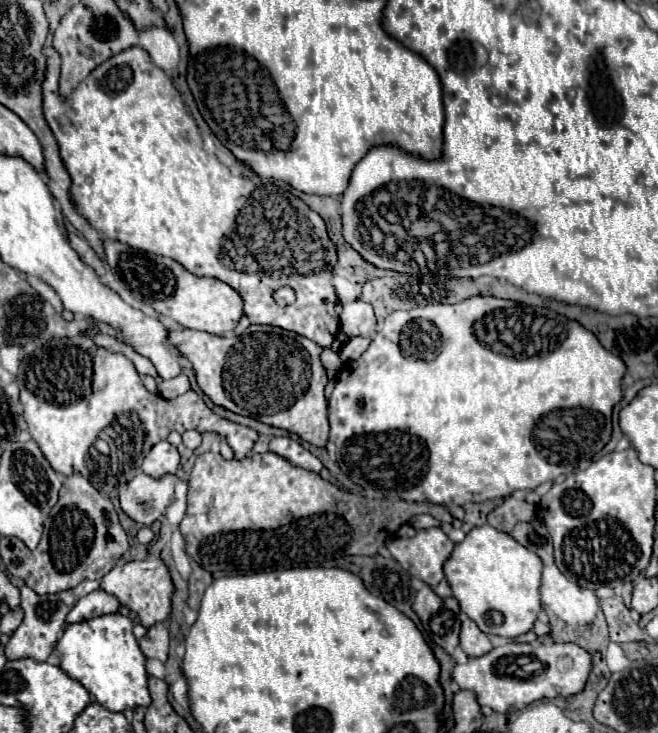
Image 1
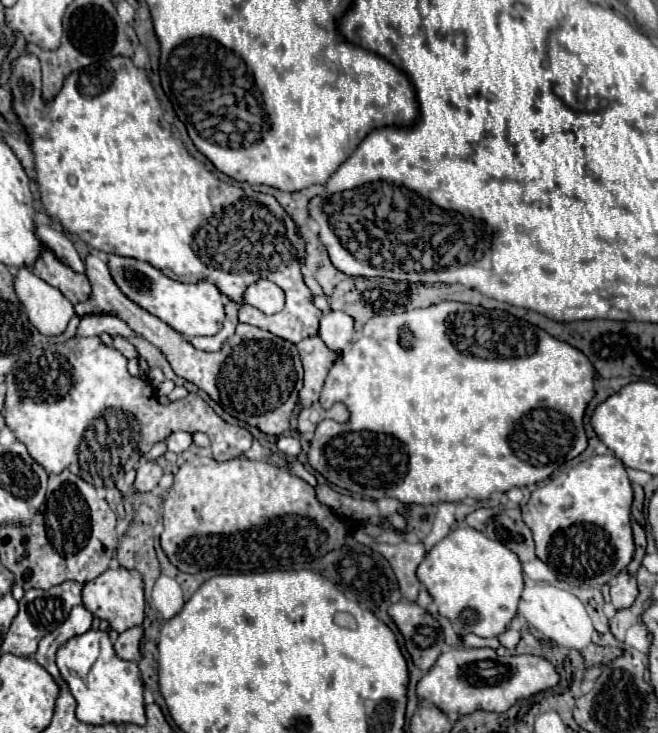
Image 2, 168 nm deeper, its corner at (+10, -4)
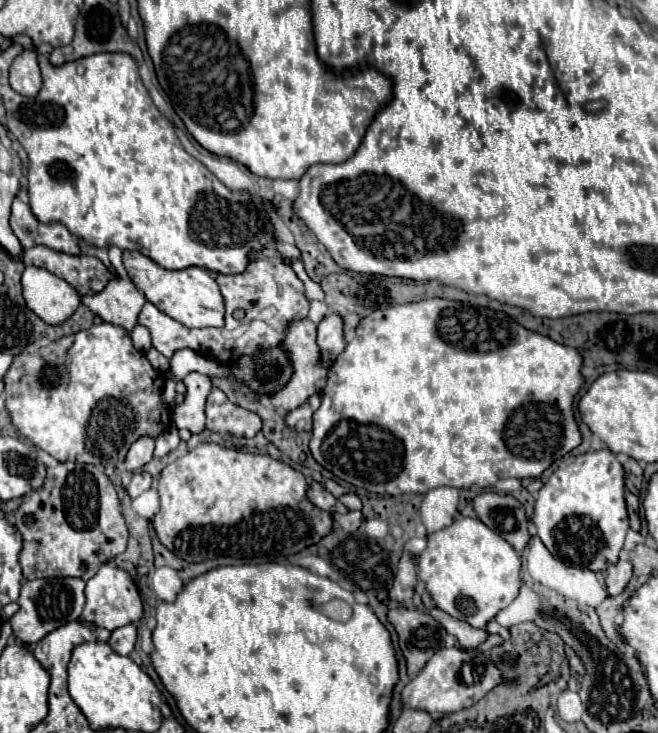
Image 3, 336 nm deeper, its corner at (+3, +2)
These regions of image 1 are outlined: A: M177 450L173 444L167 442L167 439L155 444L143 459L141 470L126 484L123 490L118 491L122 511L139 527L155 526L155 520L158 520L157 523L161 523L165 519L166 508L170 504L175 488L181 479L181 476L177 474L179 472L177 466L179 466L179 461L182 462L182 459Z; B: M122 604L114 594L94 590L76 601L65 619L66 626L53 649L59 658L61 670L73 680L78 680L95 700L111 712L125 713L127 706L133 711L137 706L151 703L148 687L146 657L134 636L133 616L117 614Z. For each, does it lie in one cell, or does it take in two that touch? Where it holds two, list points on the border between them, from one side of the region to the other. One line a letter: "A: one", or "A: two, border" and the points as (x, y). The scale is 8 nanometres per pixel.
A: two, border (140, 470), (154, 476), (163, 475), (168, 472), (176, 473)
B: two, border (116, 613), (105, 613), (66, 623)

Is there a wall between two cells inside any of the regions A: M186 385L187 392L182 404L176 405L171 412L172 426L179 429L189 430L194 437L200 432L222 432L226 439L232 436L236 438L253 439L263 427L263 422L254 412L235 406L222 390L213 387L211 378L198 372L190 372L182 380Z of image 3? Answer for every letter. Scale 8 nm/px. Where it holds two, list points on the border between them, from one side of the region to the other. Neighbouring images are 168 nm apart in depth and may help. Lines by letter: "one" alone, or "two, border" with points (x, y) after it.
A: two, border (213, 387), (208, 392), (204, 403), (204, 416), (208, 431)

